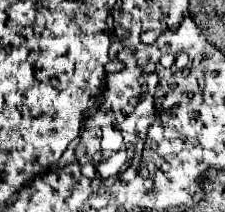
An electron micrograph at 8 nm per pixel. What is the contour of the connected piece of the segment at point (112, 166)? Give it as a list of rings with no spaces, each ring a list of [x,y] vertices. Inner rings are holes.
[[[119,150],[118,152],[114,152],[109,158],[102,161],[98,165],[97,171],[103,179],[117,176],[129,166],[127,160],[129,161],[126,150]]]

